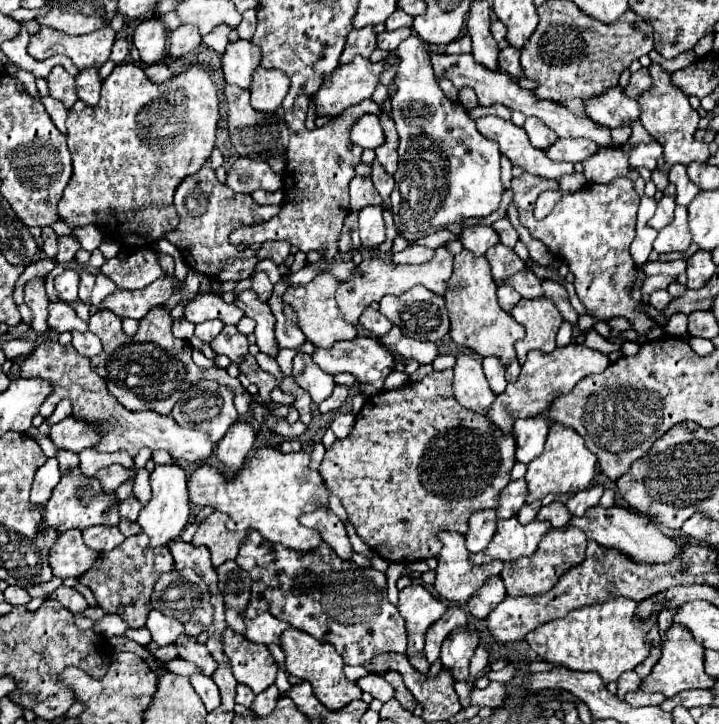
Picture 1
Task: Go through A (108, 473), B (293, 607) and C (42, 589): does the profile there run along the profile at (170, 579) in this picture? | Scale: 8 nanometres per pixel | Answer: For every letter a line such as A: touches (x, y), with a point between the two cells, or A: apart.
A: apart
B: apart
C: apart

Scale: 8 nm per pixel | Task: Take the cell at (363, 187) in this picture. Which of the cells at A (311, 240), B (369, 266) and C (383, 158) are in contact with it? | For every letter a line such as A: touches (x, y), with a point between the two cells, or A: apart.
A: touches (349, 193)
B: apart
C: apart

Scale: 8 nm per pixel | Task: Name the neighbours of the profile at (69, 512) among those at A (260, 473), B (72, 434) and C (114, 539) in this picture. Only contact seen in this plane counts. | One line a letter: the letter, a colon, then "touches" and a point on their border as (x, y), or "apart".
A: apart
B: touches (68, 451)
C: touches (100, 524)

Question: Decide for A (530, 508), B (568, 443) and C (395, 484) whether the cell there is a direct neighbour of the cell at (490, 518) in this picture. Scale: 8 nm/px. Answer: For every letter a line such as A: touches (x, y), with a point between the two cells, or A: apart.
A: apart
B: apart
C: touches (473, 513)

